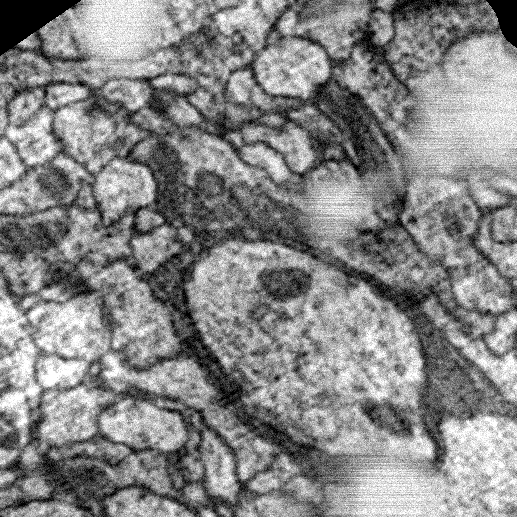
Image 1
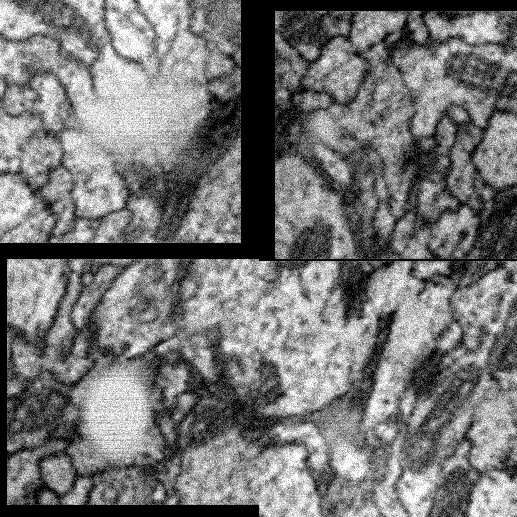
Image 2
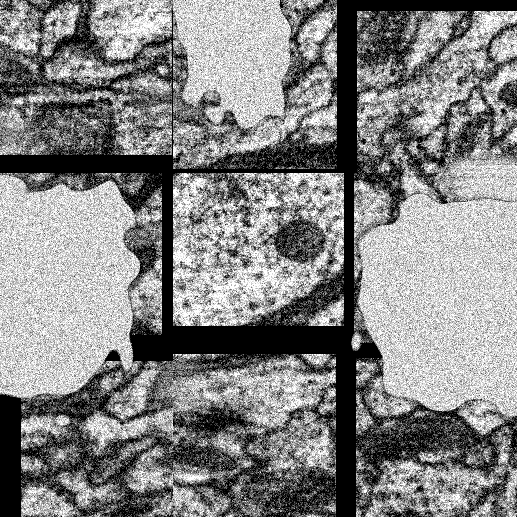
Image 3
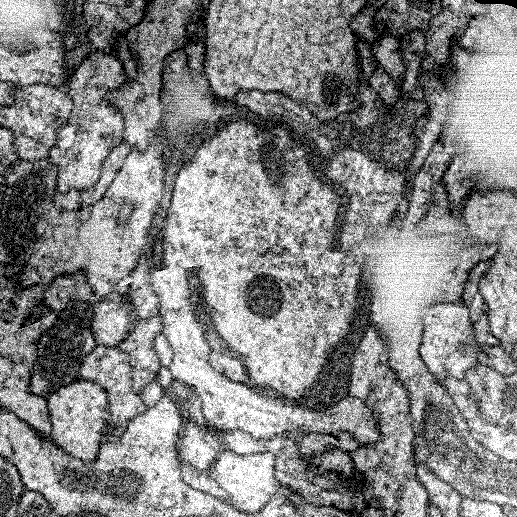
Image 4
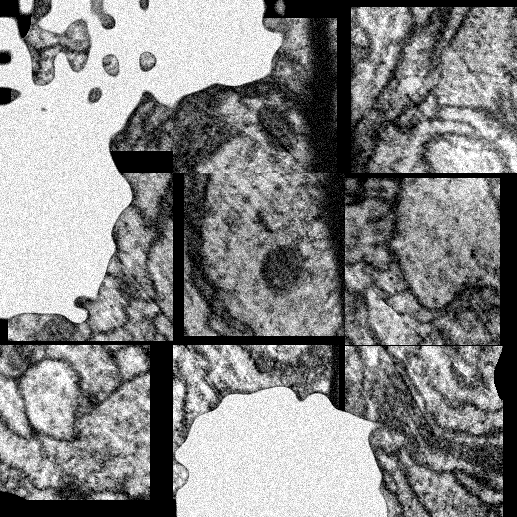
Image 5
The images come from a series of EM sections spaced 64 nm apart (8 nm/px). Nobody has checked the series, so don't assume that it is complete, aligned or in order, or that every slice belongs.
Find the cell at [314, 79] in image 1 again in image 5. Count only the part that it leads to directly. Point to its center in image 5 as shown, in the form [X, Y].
[49, 389]

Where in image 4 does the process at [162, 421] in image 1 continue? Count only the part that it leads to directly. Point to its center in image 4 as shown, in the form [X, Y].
[447, 347]

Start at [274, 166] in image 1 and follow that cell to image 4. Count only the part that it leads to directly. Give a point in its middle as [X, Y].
[113, 247]

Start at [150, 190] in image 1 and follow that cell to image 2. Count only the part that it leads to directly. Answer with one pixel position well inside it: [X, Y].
[338, 70]

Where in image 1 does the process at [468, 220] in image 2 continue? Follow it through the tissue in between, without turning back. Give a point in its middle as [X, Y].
[299, 151]

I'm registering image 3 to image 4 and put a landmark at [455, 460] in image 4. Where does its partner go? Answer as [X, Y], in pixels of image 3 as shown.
[398, 27]

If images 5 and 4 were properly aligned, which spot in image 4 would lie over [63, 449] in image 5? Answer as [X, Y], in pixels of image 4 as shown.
[89, 474]

